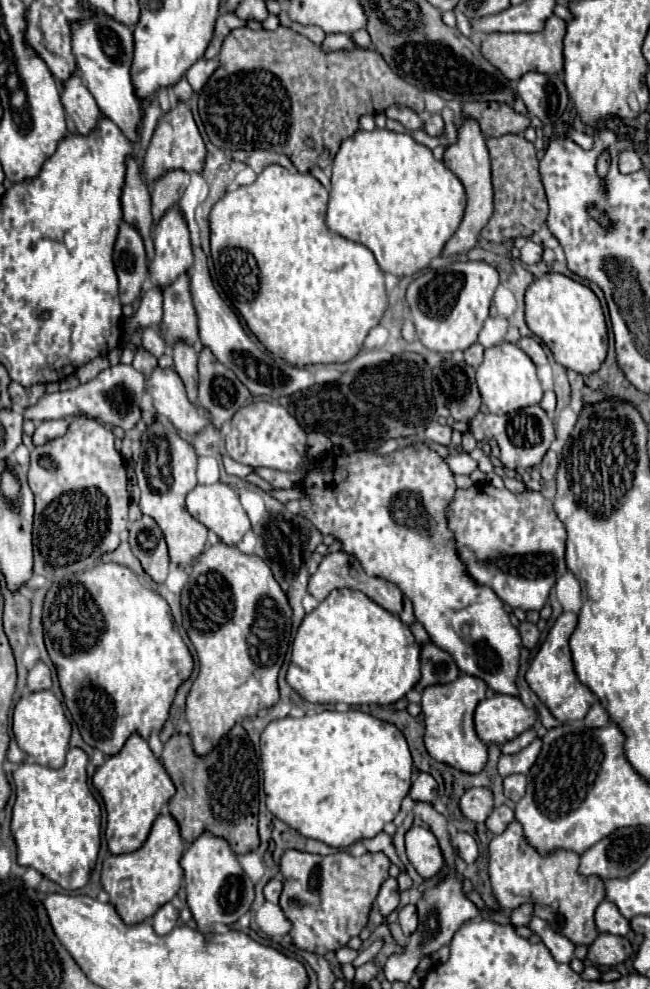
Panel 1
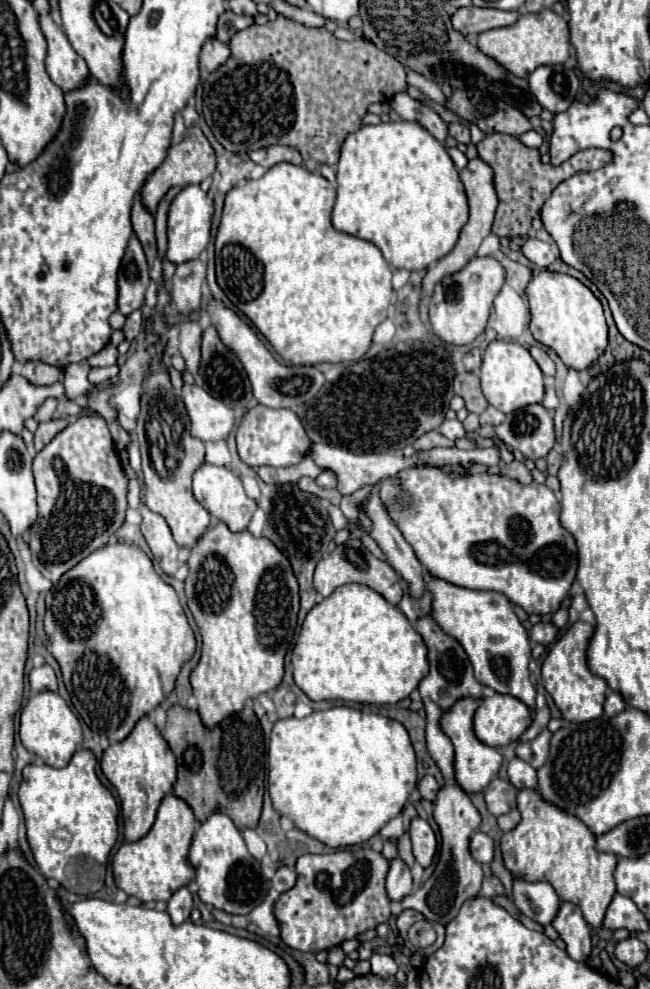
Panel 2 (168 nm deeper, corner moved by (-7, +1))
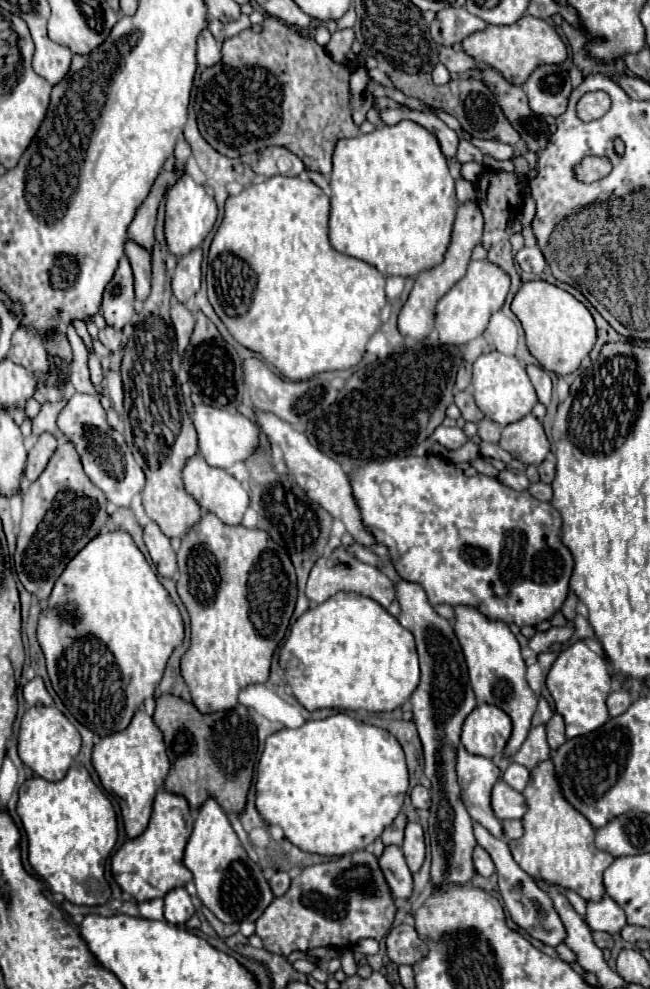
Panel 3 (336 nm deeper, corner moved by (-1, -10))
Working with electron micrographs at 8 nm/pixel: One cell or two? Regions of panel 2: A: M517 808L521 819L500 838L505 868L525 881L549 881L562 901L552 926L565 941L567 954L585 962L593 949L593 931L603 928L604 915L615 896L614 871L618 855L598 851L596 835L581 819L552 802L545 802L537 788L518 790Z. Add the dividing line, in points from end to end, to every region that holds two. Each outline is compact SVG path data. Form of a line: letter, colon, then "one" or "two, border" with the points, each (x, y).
A: two, border (562, 902), (571, 901), (576, 904), (580, 908), (586, 923), (593, 930)

